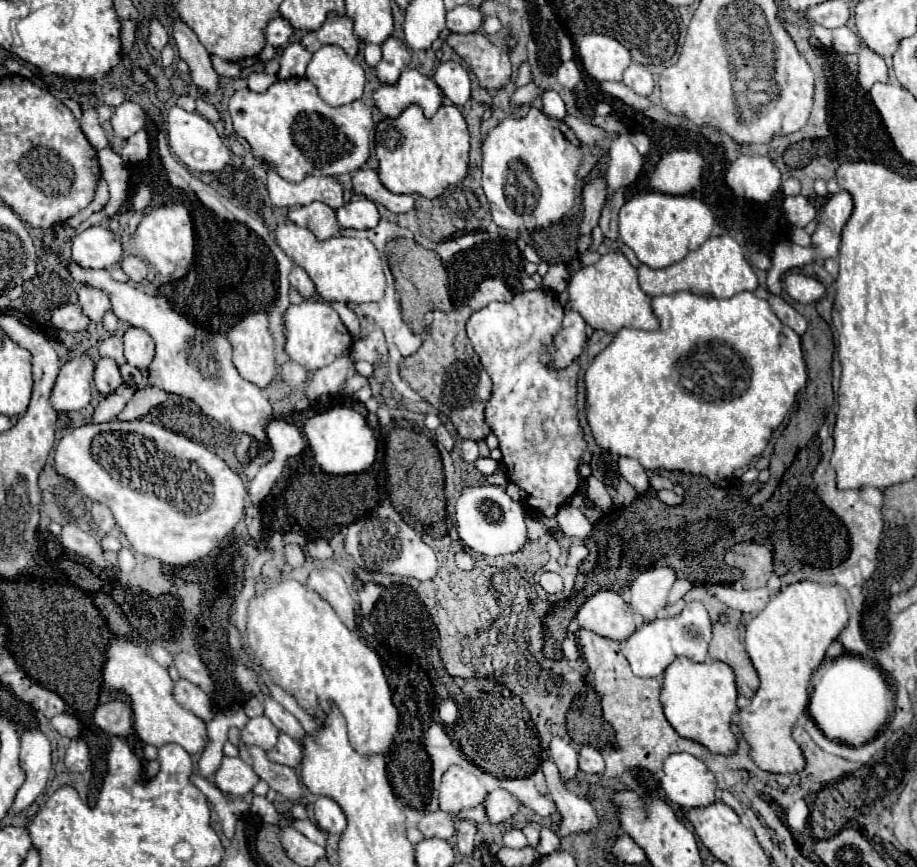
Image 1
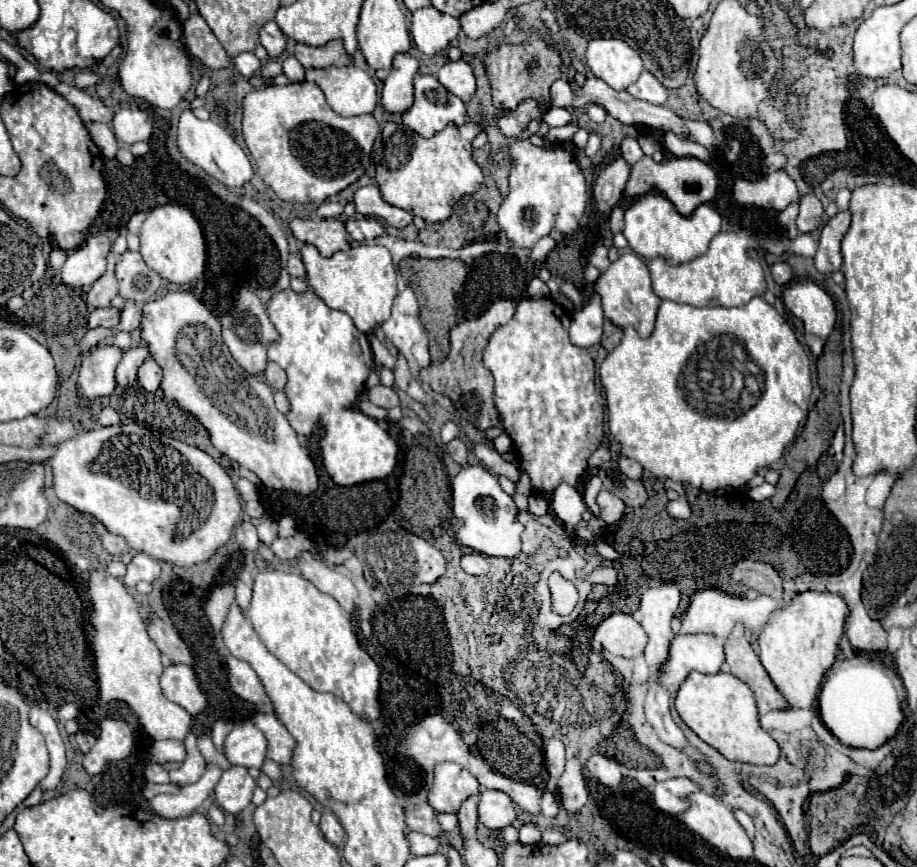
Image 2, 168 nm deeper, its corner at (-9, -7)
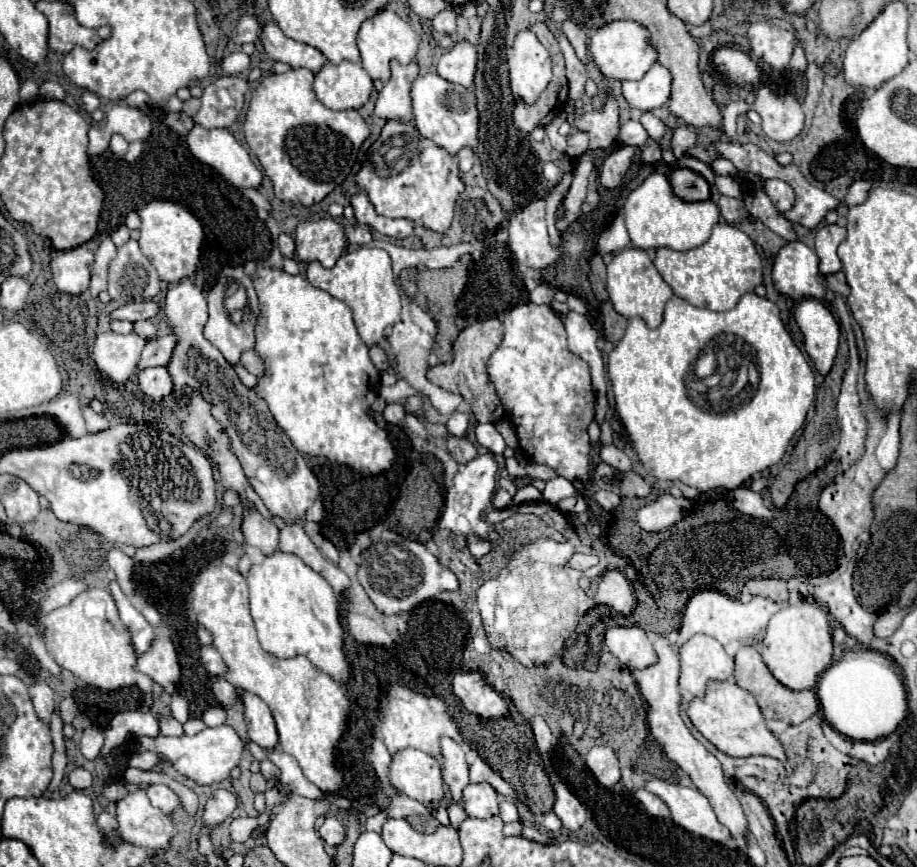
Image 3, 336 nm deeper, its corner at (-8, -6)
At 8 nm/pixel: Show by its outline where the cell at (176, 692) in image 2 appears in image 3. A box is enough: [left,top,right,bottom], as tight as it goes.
[136,638,180,694]

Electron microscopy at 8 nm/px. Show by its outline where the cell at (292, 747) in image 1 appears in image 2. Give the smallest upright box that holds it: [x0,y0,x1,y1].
[253,713,295,765]

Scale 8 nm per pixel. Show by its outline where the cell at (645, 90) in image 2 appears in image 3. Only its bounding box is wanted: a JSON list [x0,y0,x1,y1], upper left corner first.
[622,64,670,110]

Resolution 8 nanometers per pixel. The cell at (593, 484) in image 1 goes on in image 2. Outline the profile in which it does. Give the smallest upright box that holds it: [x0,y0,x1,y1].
[597,489,625,523]

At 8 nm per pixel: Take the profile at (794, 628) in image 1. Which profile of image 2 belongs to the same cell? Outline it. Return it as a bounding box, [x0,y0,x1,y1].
[759,591,849,709]

